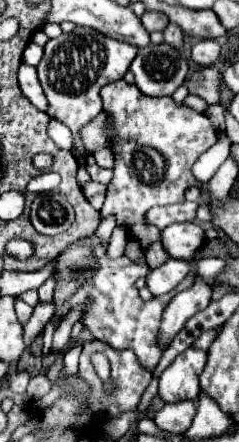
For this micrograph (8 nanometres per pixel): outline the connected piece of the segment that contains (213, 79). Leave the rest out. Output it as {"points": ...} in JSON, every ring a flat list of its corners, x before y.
{"points":[[201,67,195,71,189,79,189,93,203,97,207,103,219,103,219,83,221,83,221,71,217,67]]}

